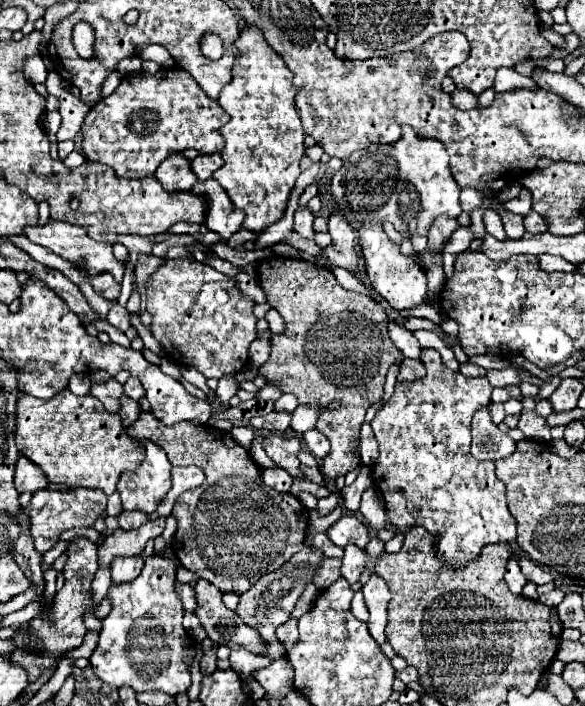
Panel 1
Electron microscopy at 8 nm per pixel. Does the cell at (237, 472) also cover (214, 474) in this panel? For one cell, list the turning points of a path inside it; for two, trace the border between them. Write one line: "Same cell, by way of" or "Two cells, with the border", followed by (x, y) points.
Same cell, by way of (225, 470)

